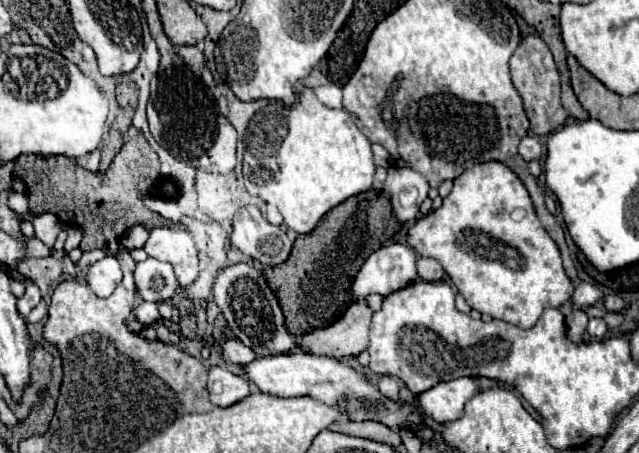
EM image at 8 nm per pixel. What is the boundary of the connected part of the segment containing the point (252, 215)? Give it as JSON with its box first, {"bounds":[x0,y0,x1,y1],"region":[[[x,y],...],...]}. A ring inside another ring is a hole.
{"bounds":[232,206,292,266],"region":[[[242,206],[232,220],[232,246],[262,266],[282,264],[292,248],[286,232],[270,224],[256,206]]]}

